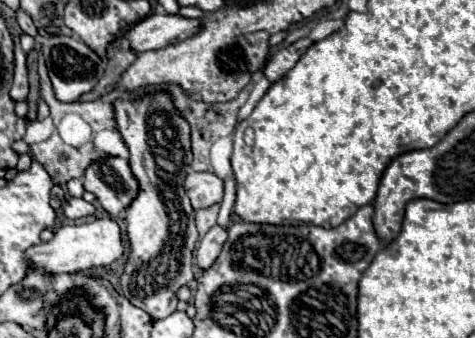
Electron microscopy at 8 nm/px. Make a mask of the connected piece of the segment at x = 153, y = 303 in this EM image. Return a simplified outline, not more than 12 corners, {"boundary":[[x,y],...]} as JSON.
{"boundary":[[164,92],[116,100],[140,192],[122,294],[162,320],[194,280],[190,126]]}

